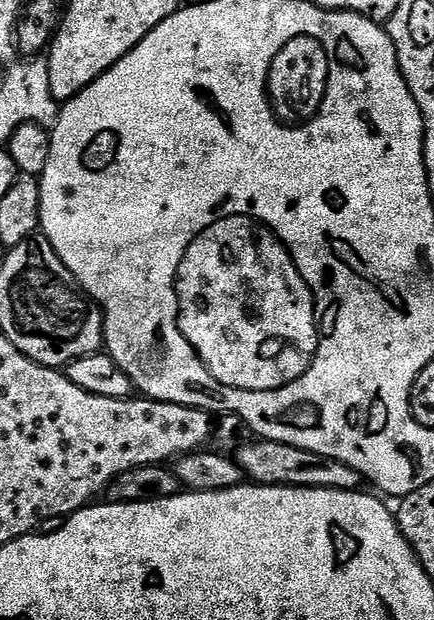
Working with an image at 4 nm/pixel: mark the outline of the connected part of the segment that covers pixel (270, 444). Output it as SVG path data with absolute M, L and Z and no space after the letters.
M273 439L255 442L245 442L234 455L237 465L253 484L262 487L317 487L343 491L354 491L361 486L360 474L350 469L350 465L342 465L342 461L322 457L318 453L310 453L306 449L298 449L294 445L286 445Z

